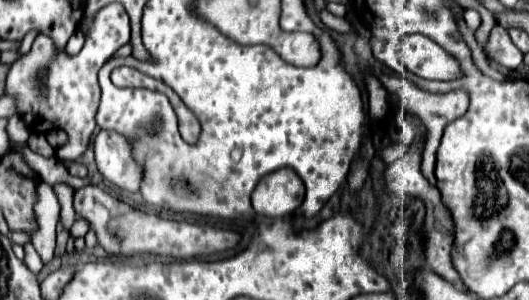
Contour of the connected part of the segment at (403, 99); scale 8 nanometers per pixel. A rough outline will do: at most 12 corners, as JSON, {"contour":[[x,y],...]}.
{"contour":[[375,71],[394,103],[427,127],[421,173],[435,179],[443,129],[469,107],[465,91],[425,93],[397,75]]}

